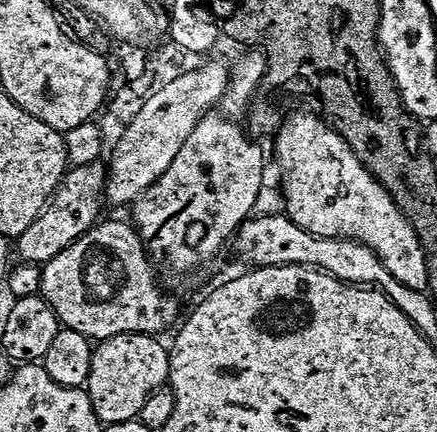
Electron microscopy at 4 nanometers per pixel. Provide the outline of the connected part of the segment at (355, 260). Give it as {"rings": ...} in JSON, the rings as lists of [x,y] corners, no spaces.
{"rings":[[[253,215],[248,221],[244,221],[238,227],[235,236],[231,241],[231,249],[237,252],[239,260],[245,264],[245,267],[253,269],[270,269],[272,265],[308,265],[316,267],[322,271],[326,271],[332,277],[339,278],[341,282],[353,289],[353,293],[357,293],[363,286],[380,289],[387,294],[392,302],[397,299],[397,291],[399,291],[400,283],[383,267],[380,260],[371,253],[370,249],[365,245],[358,245],[357,242],[348,240],[322,240],[319,237],[313,237],[307,231],[299,228],[294,221],[290,221],[288,216],[280,215],[281,217],[259,217]]]}

